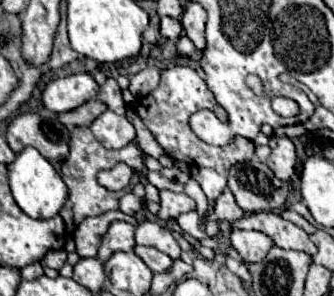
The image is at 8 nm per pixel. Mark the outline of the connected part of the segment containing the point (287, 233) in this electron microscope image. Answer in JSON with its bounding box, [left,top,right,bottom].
[220,213,318,255]

